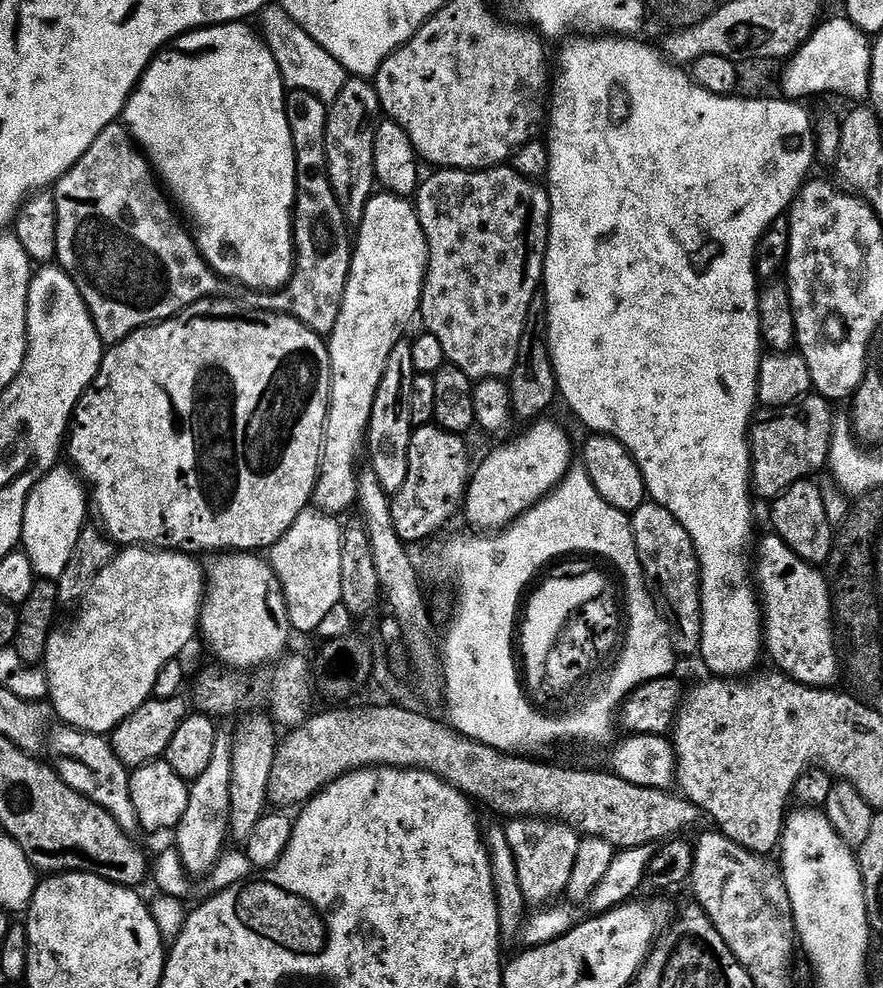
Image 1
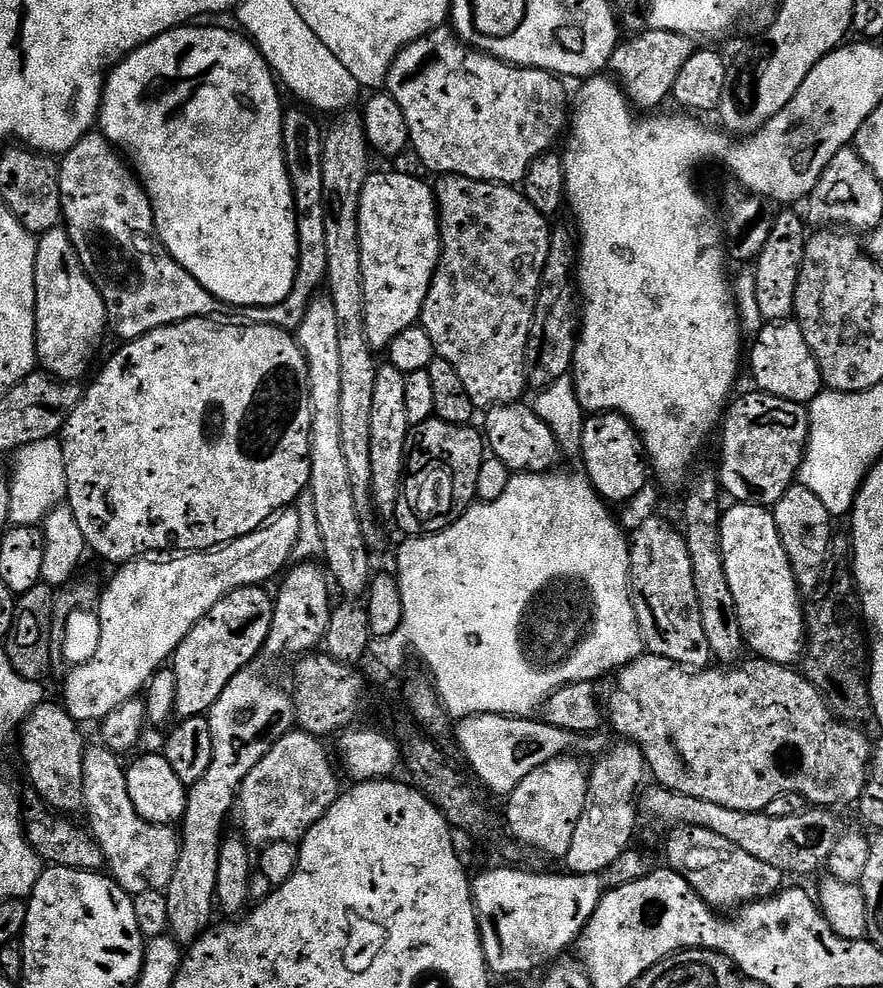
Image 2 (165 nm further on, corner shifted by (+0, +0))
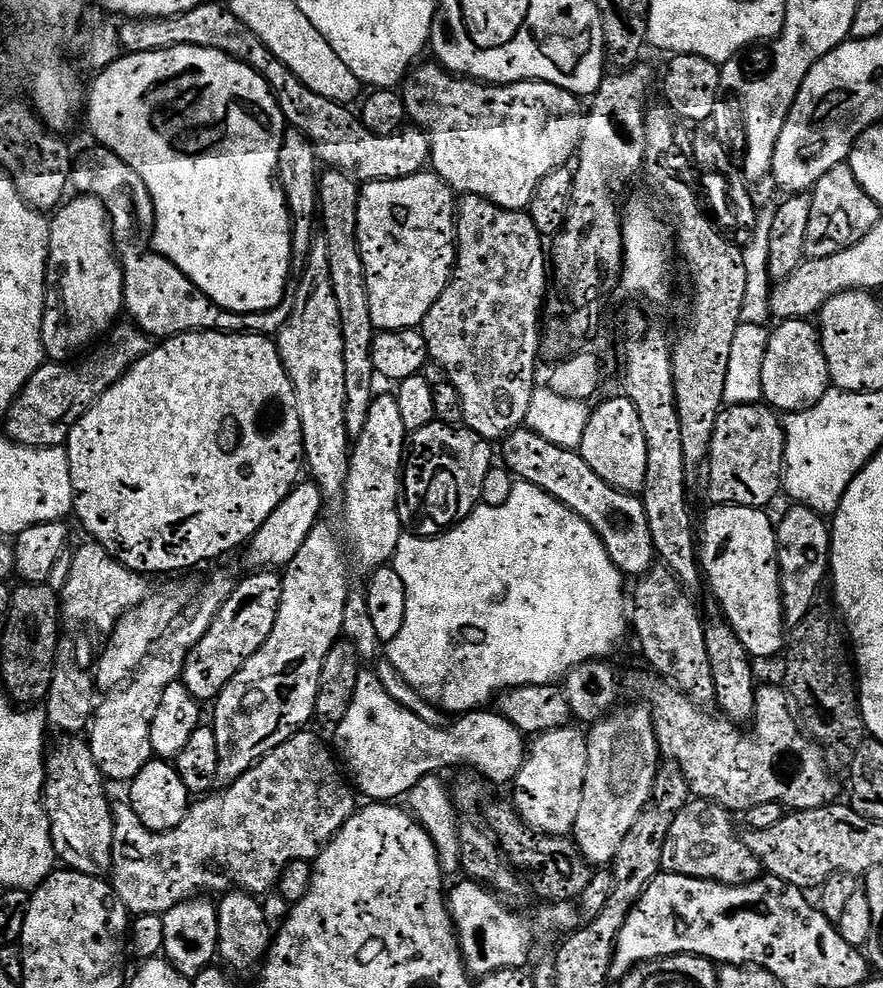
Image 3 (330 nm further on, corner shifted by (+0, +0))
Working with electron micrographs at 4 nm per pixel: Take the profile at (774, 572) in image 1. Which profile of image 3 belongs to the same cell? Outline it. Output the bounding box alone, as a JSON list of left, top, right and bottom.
[698,504,786,661]

